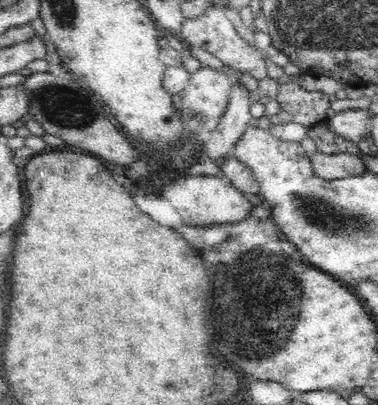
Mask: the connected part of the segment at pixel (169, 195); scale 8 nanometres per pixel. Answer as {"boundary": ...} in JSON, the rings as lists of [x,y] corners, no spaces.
{"boundary":[[[183,175],[164,187],[164,199],[176,208],[184,223],[194,227],[238,223],[250,217],[252,203],[224,177],[208,175]]]}

